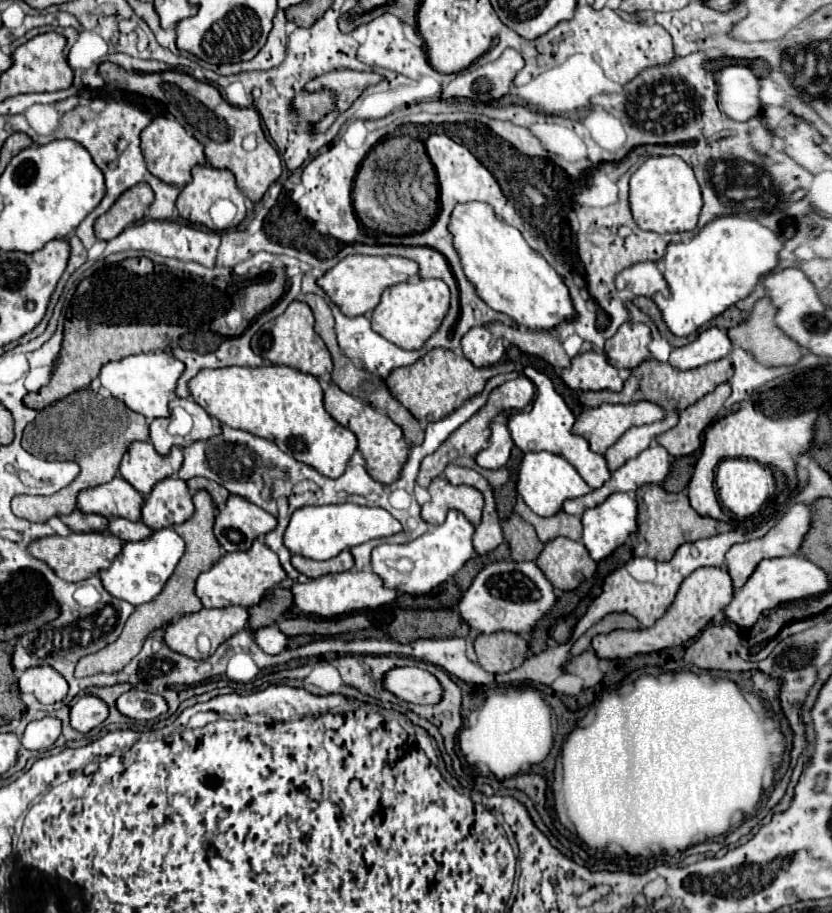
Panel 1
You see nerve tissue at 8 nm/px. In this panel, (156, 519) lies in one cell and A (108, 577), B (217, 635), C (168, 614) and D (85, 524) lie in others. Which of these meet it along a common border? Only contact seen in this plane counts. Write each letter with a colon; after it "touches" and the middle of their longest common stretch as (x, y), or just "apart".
A: touches (161, 528)
B: apart
C: touches (190, 515)
D: apart

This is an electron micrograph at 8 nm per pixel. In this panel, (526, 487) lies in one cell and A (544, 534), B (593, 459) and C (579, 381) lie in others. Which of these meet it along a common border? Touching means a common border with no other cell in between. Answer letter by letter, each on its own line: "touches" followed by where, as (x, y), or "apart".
A: touches (535, 512)
B: touches (567, 461)
C: apart

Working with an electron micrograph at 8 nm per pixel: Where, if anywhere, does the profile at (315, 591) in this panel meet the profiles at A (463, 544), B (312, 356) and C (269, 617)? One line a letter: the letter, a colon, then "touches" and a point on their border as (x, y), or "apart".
A: touches (383, 584)
B: apart
C: touches (292, 597)

